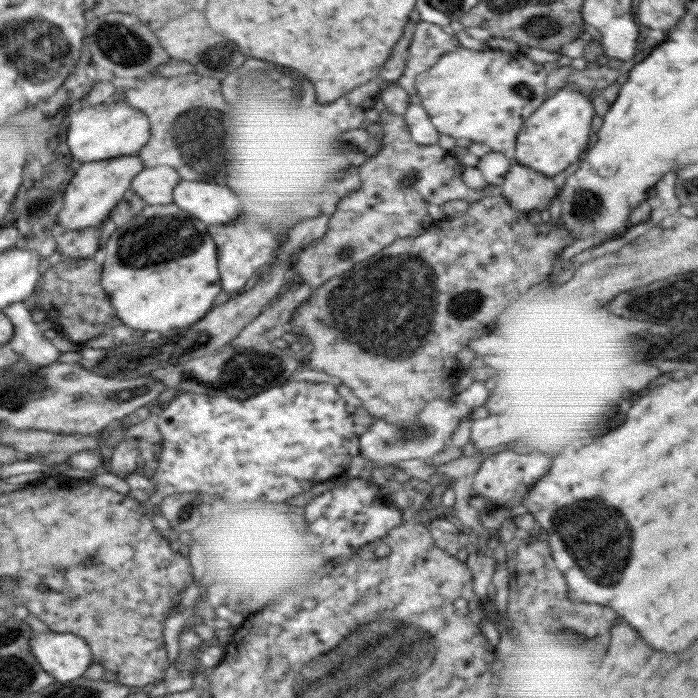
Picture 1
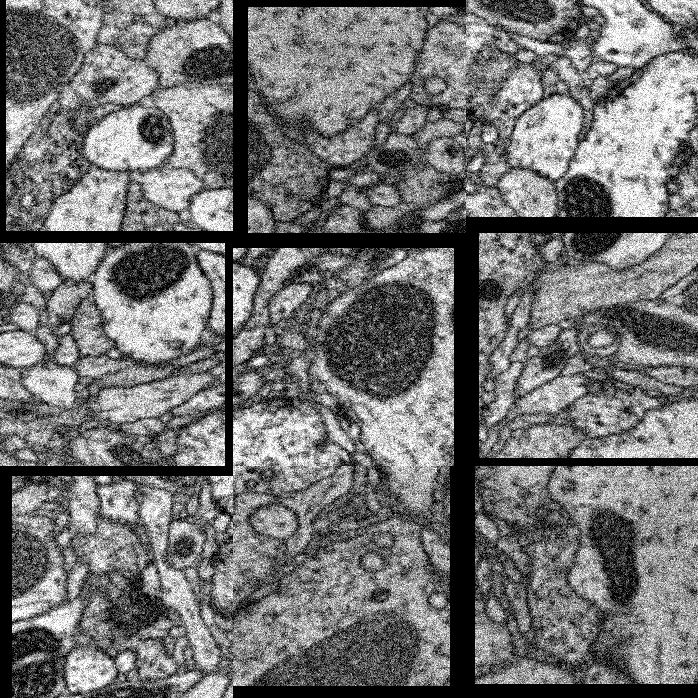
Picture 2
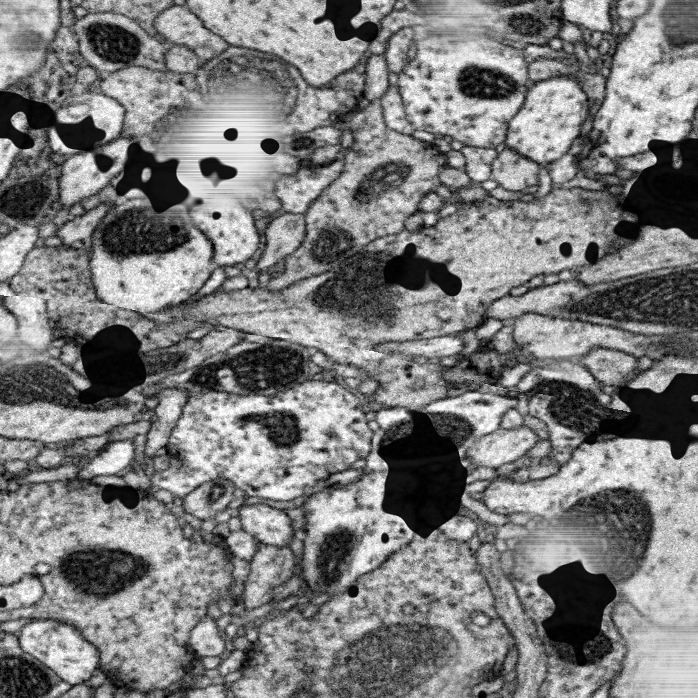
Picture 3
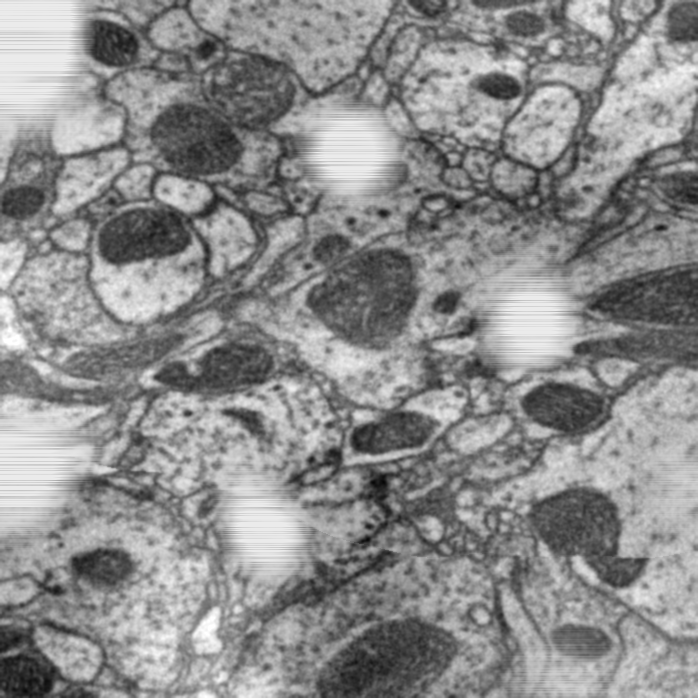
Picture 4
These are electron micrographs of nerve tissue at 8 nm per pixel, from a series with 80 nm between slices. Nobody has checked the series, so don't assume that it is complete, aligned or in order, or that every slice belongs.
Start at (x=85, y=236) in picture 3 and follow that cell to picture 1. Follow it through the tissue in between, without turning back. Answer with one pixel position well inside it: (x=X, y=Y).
(x=82, y=243)

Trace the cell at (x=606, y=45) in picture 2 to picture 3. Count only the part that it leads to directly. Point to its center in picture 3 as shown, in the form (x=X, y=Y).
(x=588, y=7)

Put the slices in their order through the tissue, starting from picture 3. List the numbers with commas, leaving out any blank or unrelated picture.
3, 4, 1, 2

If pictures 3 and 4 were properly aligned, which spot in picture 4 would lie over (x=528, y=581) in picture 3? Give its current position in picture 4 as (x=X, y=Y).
(x=529, y=580)

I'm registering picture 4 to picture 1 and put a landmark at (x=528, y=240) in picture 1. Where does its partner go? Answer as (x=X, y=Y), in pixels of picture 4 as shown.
(x=512, y=238)

